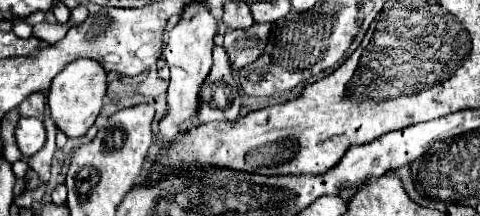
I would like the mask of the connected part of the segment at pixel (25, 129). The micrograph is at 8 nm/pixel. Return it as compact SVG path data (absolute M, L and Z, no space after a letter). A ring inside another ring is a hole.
M20 118L16 126L16 142L24 158L34 156L46 142L46 130L40 118Z

